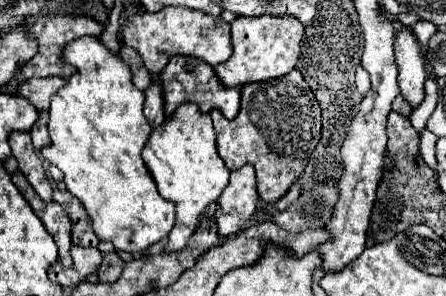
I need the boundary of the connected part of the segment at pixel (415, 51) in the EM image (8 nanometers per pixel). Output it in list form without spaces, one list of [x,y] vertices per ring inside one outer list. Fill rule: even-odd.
[[[403,25],[395,35],[395,63],[399,69],[401,95],[413,109],[417,109],[425,99],[423,83],[427,79],[427,73],[419,41],[415,41],[415,35],[407,25]]]

